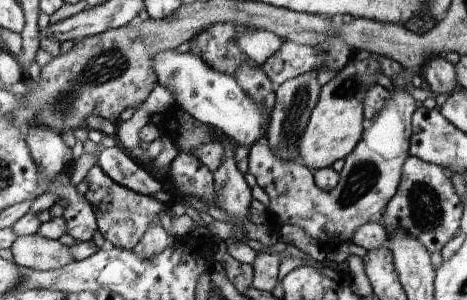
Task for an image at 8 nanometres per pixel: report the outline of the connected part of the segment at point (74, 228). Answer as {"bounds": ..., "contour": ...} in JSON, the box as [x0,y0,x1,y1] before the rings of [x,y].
{"bounds":[58,184,98,241],"contour":[[[73,184],[58,187],[58,197],[68,203],[63,214],[68,223],[68,235],[72,235],[76,241],[90,241],[98,228],[98,216],[92,211],[92,206],[88,205],[85,197],[76,193]]]}

